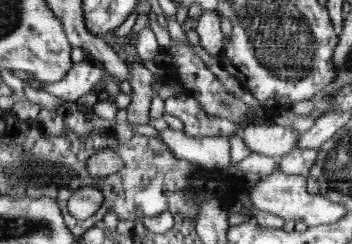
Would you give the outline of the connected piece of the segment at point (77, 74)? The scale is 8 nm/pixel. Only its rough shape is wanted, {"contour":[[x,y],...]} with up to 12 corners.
{"contour":[[92,61],[73,65],[42,89],[65,101],[87,101],[94,86],[114,78]]}

